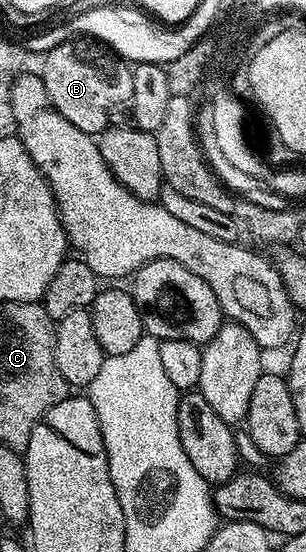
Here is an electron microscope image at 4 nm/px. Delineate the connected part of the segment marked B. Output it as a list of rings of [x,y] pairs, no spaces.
[[[72,43],[55,46],[45,53],[46,61],[41,75],[43,86],[47,86],[47,98],[71,122],[71,126],[79,126],[87,135],[96,137],[110,127],[109,115],[113,112],[113,84],[93,64],[88,64],[73,49]]]

